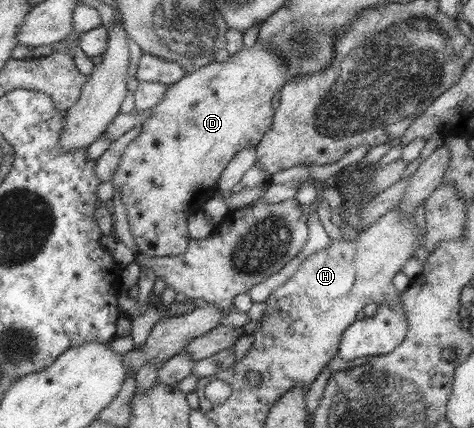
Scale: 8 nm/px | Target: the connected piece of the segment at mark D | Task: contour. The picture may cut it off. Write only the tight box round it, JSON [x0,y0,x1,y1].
[111,42,287,257]

